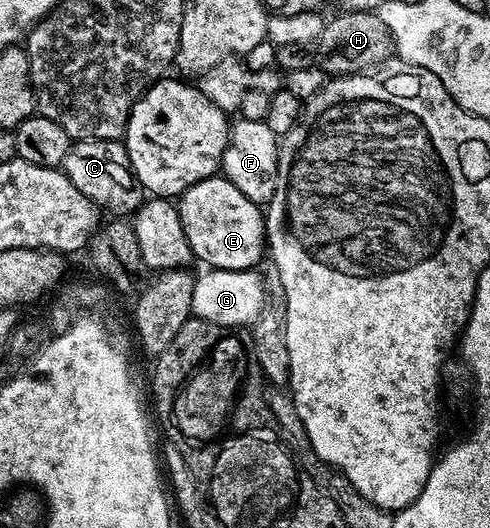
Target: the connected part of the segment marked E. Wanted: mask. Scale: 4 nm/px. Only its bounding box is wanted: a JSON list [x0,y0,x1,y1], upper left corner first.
[175,175,267,269]

